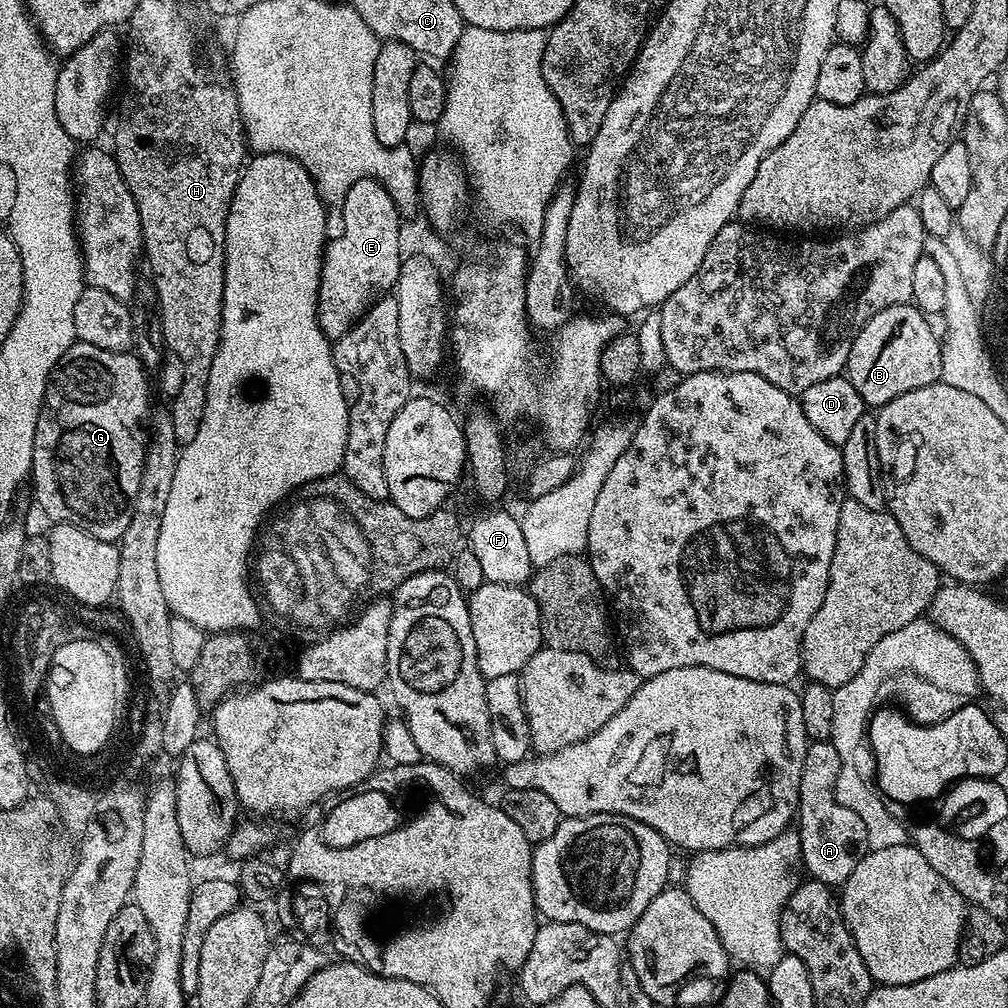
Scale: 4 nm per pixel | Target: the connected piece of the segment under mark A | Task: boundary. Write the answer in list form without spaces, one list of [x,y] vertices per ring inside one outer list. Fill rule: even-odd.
[[[813,740],[809,743],[806,758],[802,758],[802,782],[798,786],[800,864],[811,879],[829,886],[843,886],[846,878],[854,874],[854,866],[858,866],[858,862],[862,862],[864,855],[870,851],[862,818],[846,810],[846,806],[836,800],[841,770],[842,758],[838,758],[838,750],[834,750],[831,740]]]

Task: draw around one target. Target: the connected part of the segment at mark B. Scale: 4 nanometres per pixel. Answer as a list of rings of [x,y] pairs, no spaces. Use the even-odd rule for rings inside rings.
[[[911,303],[895,304],[870,318],[854,338],[846,375],[865,405],[883,406],[894,398],[941,379],[941,341],[928,325],[929,317]]]

